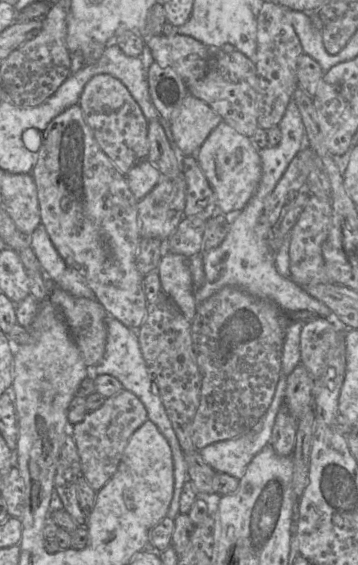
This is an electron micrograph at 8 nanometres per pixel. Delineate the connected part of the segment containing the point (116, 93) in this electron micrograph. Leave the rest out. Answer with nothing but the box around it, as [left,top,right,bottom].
[78,74,148,175]

